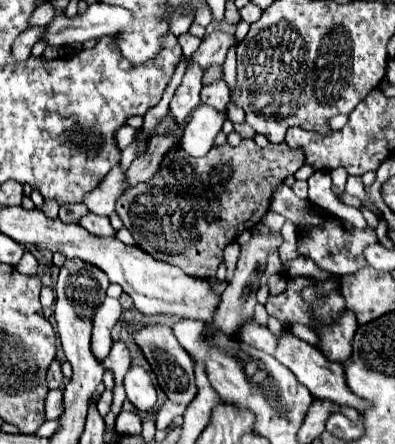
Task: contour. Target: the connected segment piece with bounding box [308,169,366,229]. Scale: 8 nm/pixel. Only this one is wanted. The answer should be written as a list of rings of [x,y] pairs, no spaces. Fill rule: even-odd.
[[[320,169],[316,171],[310,179],[308,179],[308,185],[310,185],[310,191],[308,191],[308,199],[320,207],[320,209],[326,209],[338,217],[344,217],[346,221],[352,221],[354,227],[358,229],[364,229],[366,227],[366,221],[362,217],[362,213],[356,209],[356,207],[350,207],[350,205],[344,205],[338,195],[332,191],[332,181],[330,181],[330,173]]]

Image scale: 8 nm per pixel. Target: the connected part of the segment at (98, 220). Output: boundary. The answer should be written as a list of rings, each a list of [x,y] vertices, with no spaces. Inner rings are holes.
[[[94,213],[84,215],[84,217],[80,219],[80,225],[82,225],[86,231],[90,231],[92,235],[96,235],[96,237],[114,237],[114,235],[116,235],[116,231],[112,229],[108,217],[100,217],[100,215],[94,215]]]

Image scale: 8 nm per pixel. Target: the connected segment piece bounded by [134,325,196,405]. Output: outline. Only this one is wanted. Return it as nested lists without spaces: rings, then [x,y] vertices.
[[[148,325],[148,327],[142,327],[134,335],[134,339],[140,345],[142,353],[146,355],[152,371],[156,373],[158,385],[162,387],[166,397],[170,401],[174,401],[174,403],[190,405],[194,401],[194,397],[196,397],[194,363],[192,363],[192,357],[188,357],[188,353],[184,353],[184,349],[180,349],[180,343],[176,341],[172,329],[168,329],[168,325]]]

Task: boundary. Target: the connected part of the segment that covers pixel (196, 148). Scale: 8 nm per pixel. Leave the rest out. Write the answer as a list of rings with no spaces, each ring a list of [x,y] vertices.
[[[200,103],[192,111],[192,119],[184,129],[180,145],[192,157],[204,157],[204,153],[208,153],[210,147],[214,145],[214,137],[220,133],[222,123],[224,123],[224,115],[220,111]]]

